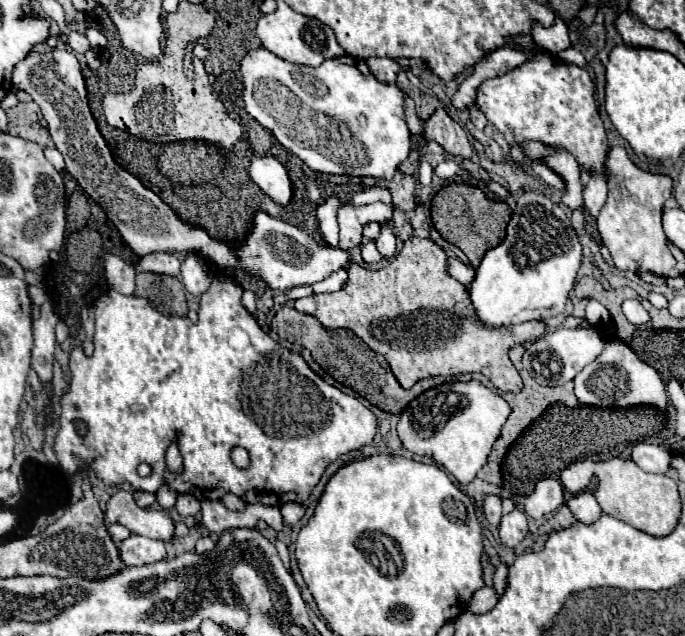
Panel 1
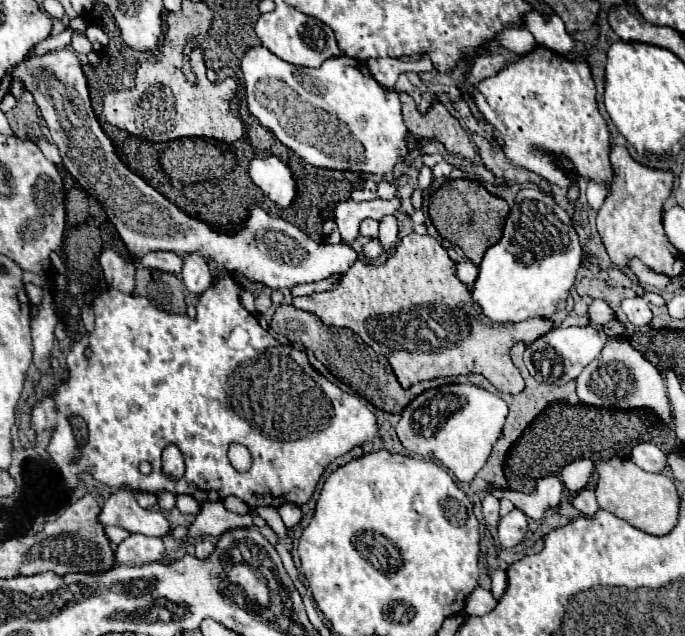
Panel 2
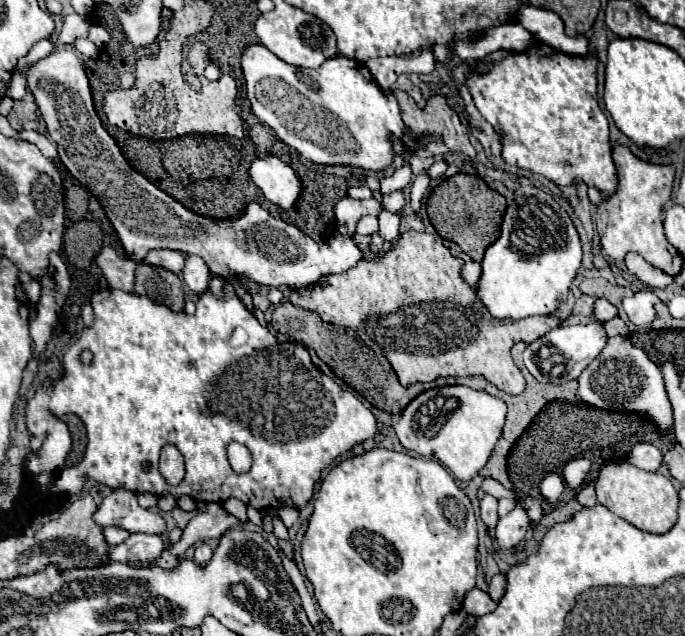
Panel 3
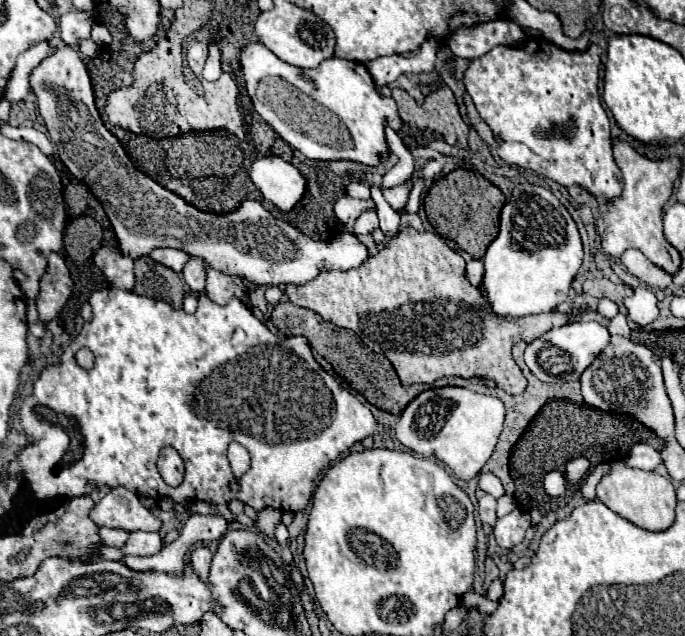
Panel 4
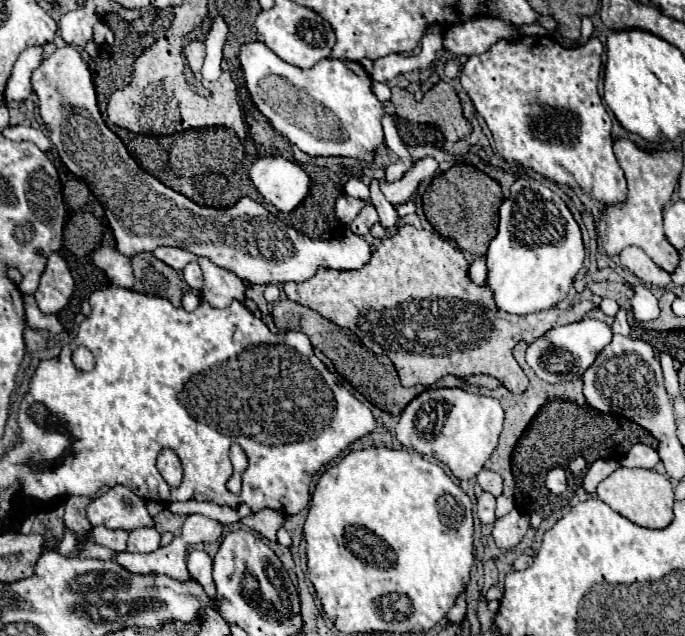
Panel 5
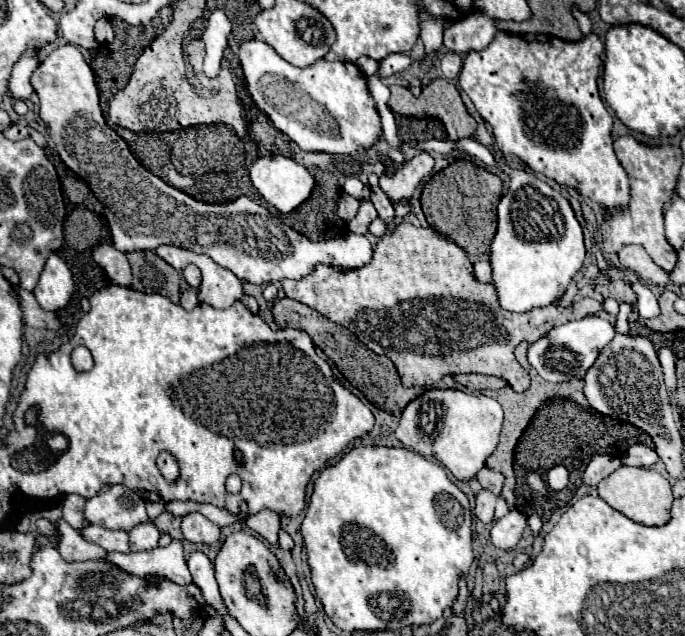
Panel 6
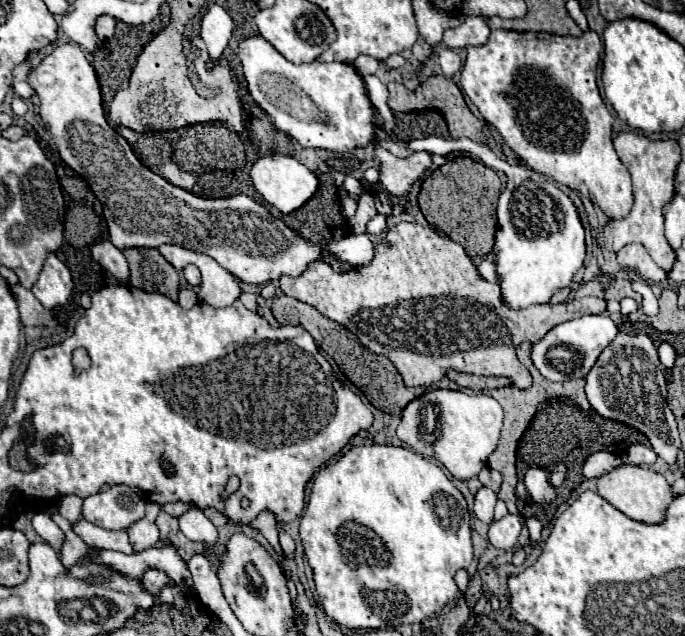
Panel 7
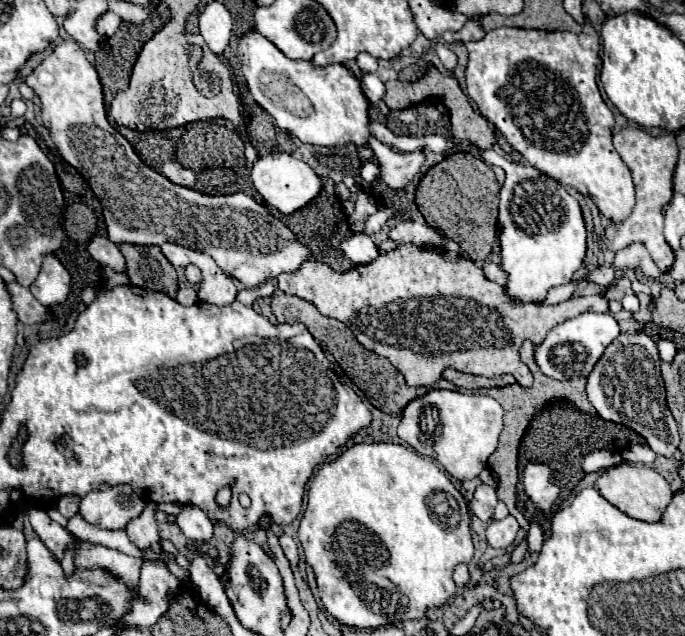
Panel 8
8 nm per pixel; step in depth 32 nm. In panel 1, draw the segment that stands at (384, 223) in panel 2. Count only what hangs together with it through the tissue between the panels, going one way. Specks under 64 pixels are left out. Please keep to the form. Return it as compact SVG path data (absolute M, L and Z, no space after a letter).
M390 226L382 228L382 234L376 240L376 248L382 254L382 258L386 258L386 260L390 260L396 254L396 236L394 236L394 232L392 232Z

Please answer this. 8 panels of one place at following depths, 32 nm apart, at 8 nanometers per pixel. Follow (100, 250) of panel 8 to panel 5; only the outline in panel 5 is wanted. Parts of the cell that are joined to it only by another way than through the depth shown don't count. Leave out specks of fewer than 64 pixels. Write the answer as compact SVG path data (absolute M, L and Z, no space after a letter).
M100 246L94 254L92 260L98 268L102 268L108 276L108 280L114 286L120 288L132 288L134 284L134 274L132 274L132 262L128 256L120 254L116 248L108 248L108 246Z

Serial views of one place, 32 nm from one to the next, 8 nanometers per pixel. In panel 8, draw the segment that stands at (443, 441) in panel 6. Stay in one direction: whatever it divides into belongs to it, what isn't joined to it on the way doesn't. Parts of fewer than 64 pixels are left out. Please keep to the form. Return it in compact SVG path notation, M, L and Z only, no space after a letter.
M428 390L424 396L412 400L404 408L402 422L398 426L400 440L410 444L418 454L438 460L446 468L446 472L460 482L472 480L482 472L482 468L488 462L488 456L496 450L500 432L502 432L502 406L494 398L484 394L462 394L456 390Z

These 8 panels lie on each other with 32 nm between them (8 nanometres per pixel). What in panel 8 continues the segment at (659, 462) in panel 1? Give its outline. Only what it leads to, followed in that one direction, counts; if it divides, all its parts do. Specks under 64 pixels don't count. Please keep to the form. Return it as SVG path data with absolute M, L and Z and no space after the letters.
M636 444L636 446L630 446L630 448L622 454L622 458L624 458L626 462L640 462L640 464L648 464L648 466L652 466L656 454L654 454L648 446L640 446L640 444Z

